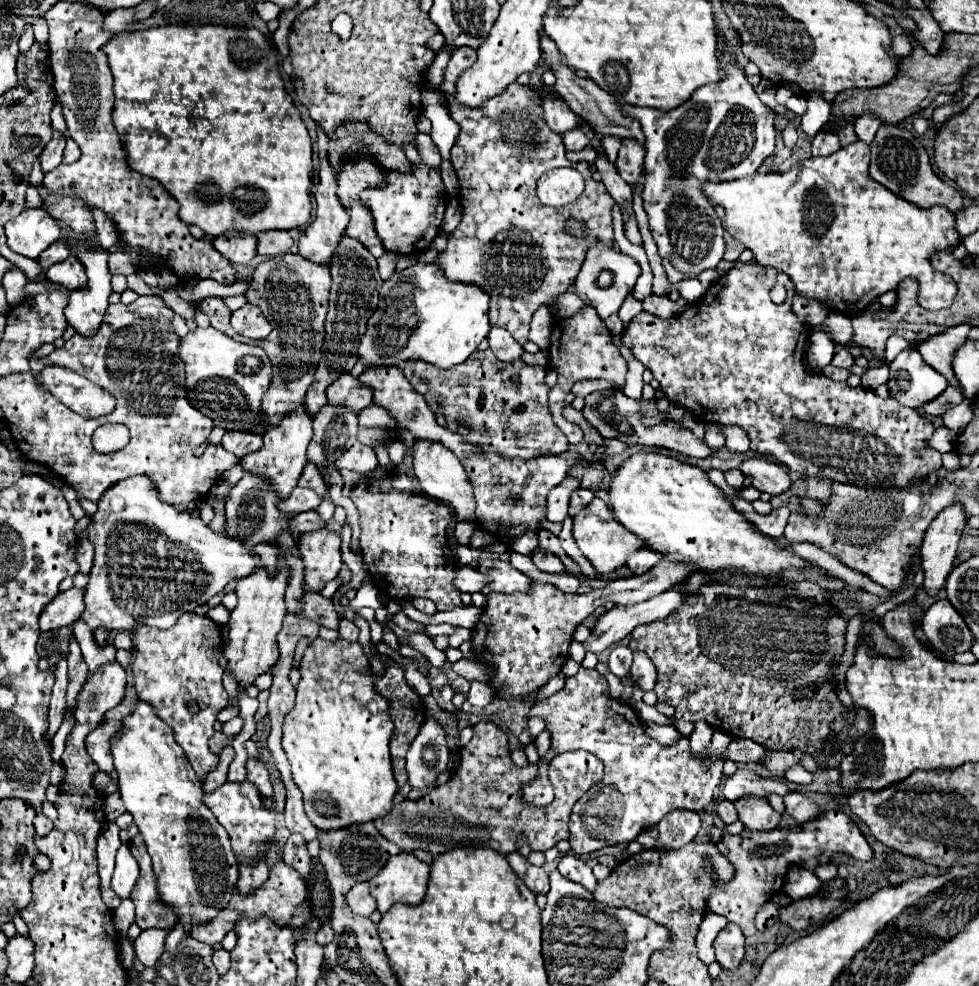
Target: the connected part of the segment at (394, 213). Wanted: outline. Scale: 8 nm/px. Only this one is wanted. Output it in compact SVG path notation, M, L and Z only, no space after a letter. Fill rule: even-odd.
M424 164L416 166L412 176L390 172L386 186L370 188L362 192L360 198L372 210L374 226L384 242L384 248L400 254L414 254L418 242L428 240L432 232L438 232L446 210L446 192L440 170Z

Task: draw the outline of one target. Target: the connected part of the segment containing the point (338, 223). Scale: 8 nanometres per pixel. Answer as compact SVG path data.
M318 126L318 148L320 148L320 184L314 192L316 198L316 218L312 224L308 224L308 228L302 232L298 248L300 254L316 264L330 264L330 256L334 256L334 248L338 246L338 236L342 236L342 232L346 230L346 224L350 220L350 216L346 214L346 208L342 206L338 194L336 194L336 180L334 180L334 172L332 172L332 164L328 160L328 134Z

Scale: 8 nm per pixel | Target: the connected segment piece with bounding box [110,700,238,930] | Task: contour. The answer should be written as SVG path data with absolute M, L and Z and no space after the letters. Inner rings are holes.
M144 700L134 704L130 716L122 720L120 732L112 738L110 750L114 756L114 768L118 772L120 796L126 810L134 816L134 822L144 836L148 854L152 856L152 868L158 878L158 894L166 904L174 908L186 930L198 920L212 920L220 908L230 902L234 884L238 880L238 862L230 846L228 832L218 824L216 816L202 802L204 790L194 768L186 760L184 750L174 740L174 730L162 722L156 708Z

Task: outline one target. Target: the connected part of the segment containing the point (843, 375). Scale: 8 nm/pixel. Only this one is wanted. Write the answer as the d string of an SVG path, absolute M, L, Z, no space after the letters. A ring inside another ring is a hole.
M828 364L828 366L822 370L822 374L824 374L824 376L830 376L832 380L846 380L846 378L848 378L848 374L850 374L850 370Z

